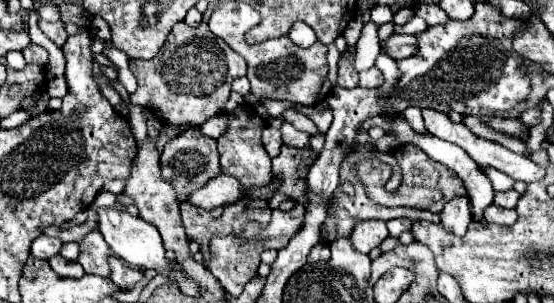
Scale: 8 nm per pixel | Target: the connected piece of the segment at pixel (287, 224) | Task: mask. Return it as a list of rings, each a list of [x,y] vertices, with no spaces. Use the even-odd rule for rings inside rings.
[[[294,206],[288,212],[282,210],[274,210],[272,212],[272,222],[268,226],[260,226],[254,222],[248,222],[244,226],[244,236],[288,236],[292,238],[304,224],[304,208],[302,206]]]

